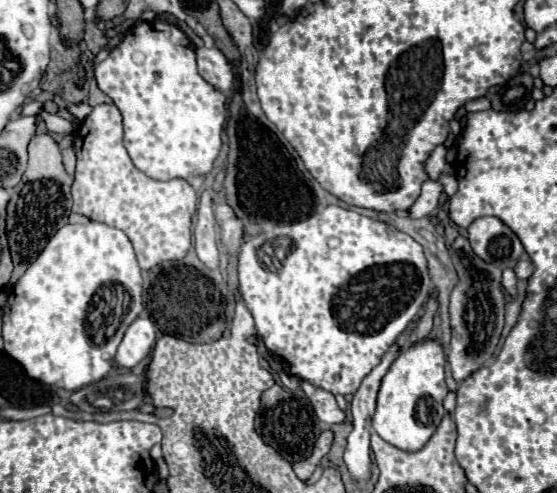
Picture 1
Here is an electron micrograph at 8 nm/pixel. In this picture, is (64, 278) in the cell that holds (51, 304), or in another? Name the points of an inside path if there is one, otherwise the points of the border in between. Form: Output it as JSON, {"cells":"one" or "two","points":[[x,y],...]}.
{"cells":"one","points":[[60,291]]}

